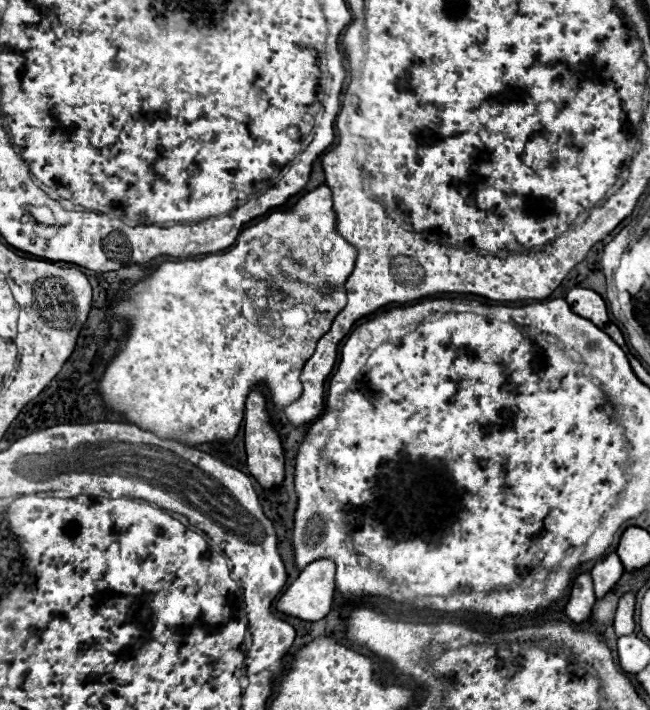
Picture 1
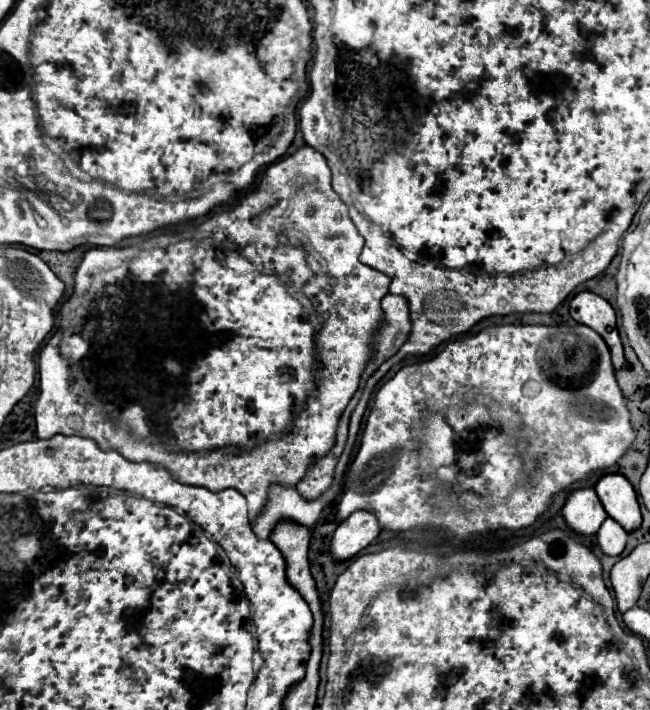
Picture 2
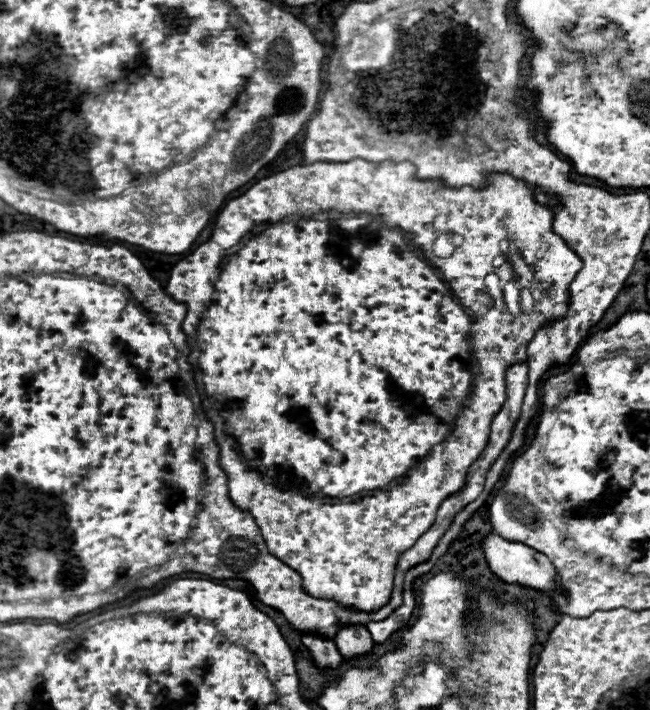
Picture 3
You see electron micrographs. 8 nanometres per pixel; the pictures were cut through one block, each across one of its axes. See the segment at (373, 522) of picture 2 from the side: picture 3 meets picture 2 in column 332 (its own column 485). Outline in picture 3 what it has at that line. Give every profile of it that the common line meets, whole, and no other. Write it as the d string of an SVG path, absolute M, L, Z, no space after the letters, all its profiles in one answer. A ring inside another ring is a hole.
M488 532L482 540L480 540L480 548L486 556L486 562L490 566L490 570L500 576L504 582L516 582L516 584L524 584L528 588L540 590L546 596L554 594L554 578L556 578L556 570L550 564L550 560L544 554L538 554L536 550L528 548L522 542L508 542L504 540L500 534L496 532Z

